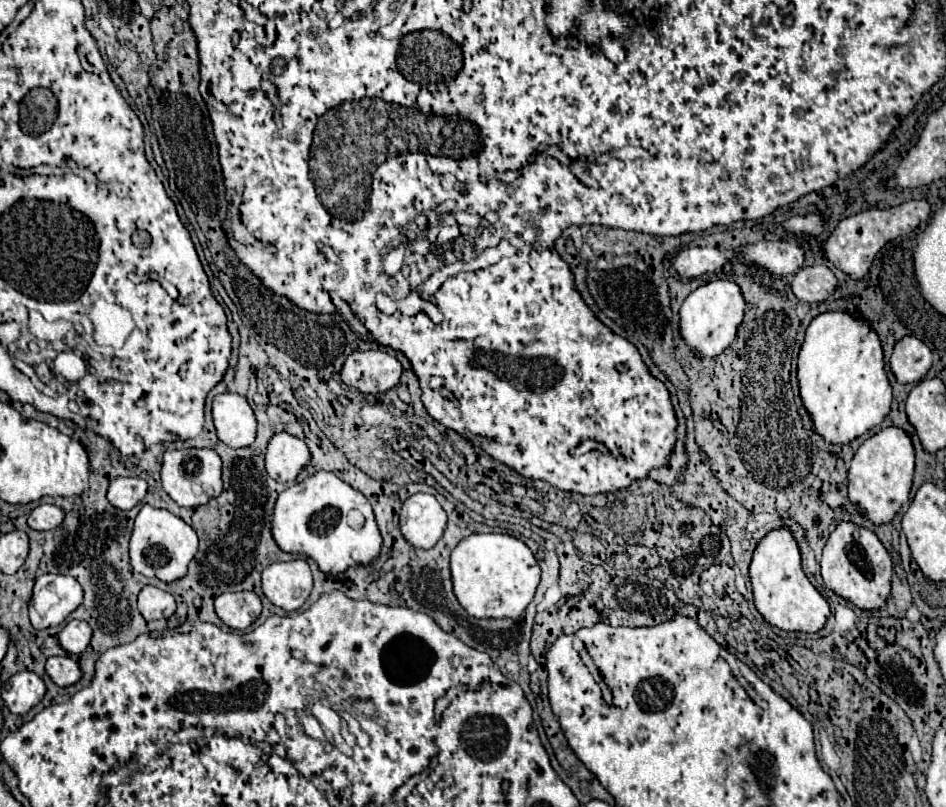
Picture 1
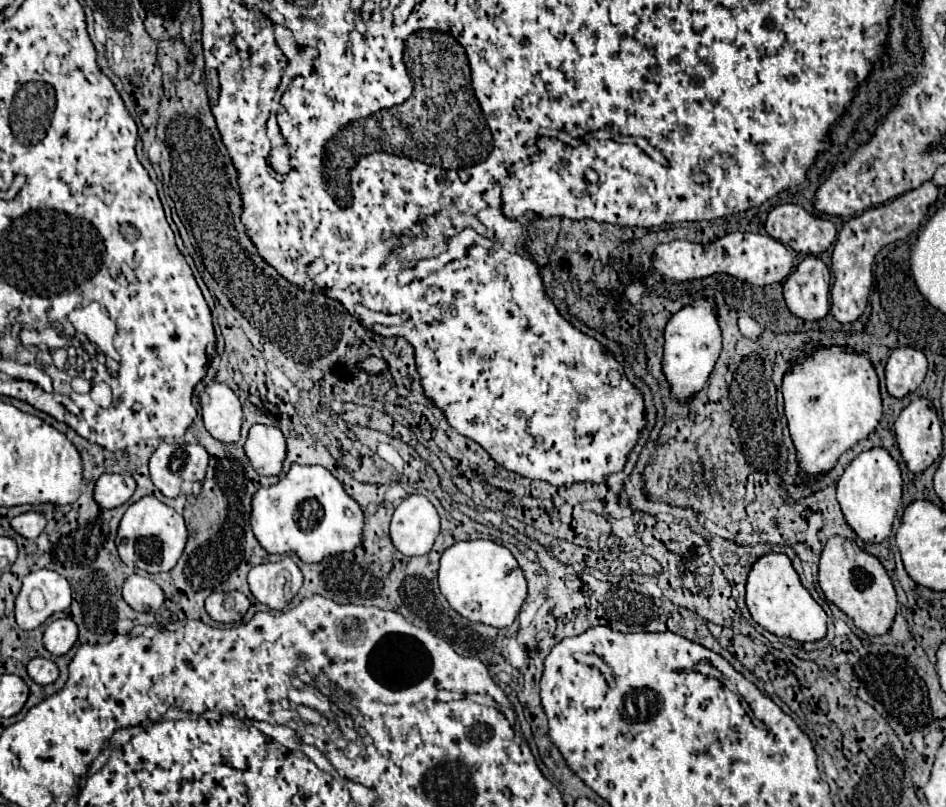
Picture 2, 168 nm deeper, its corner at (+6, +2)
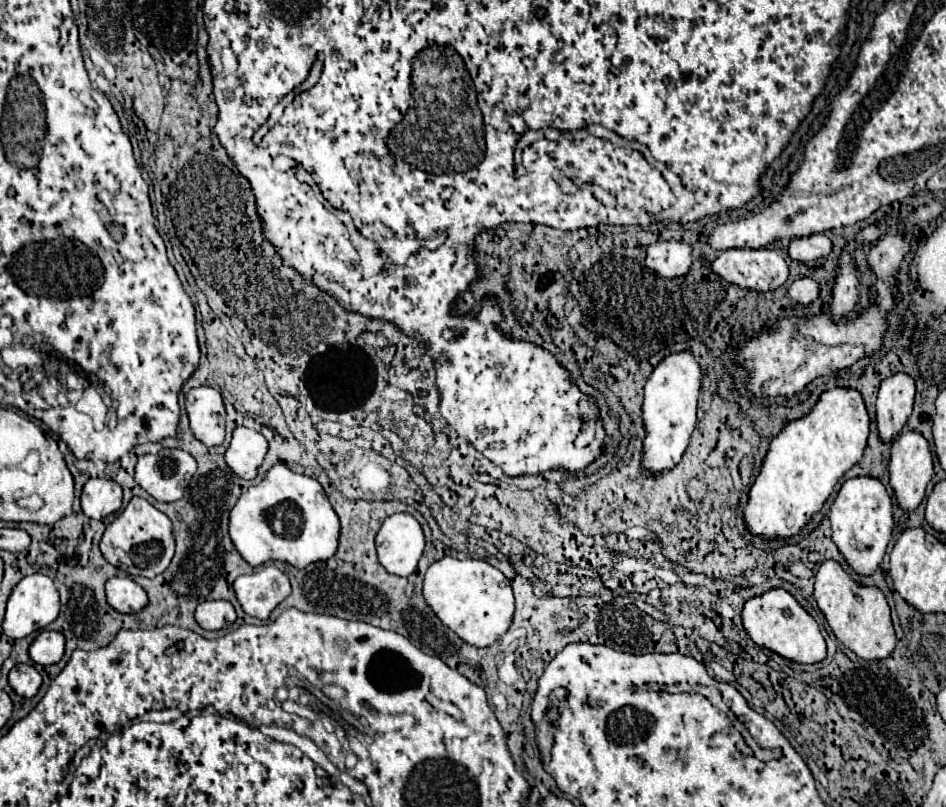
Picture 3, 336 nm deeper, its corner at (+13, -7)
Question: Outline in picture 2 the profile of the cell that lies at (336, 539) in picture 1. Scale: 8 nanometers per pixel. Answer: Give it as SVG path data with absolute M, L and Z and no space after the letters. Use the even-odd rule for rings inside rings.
M292 464L290 472L280 478L278 484L270 488L260 488L256 492L256 498L252 500L252 530L270 554L284 554L294 552L298 558L306 564L322 562L324 558L338 556L342 552L354 552L362 544L362 530L364 530L364 512L360 504L346 494L342 484L324 468L324 466L300 466ZM346 510L352 512L352 516L346 516Z

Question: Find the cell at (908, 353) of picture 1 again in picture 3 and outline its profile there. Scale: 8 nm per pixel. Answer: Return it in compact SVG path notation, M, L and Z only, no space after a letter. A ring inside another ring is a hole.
M897 373L881 383L875 419L879 439L883 443L893 441L907 425L907 419L913 409L913 397L915 381L905 373Z

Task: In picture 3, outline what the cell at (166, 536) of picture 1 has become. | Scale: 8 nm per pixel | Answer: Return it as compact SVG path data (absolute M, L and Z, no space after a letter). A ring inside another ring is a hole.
M133 497L125 507L125 511L105 527L99 549L111 565L127 571L129 575L155 577L161 571L165 571L173 559L173 553L175 553L173 525L169 517L159 509L155 509L149 501L141 497Z

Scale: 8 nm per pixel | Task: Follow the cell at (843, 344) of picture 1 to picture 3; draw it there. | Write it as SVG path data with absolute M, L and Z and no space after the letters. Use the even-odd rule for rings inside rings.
M837 387L823 393L809 415L785 425L771 441L743 507L747 531L769 543L797 535L823 509L839 479L861 461L867 435L869 415L859 391Z

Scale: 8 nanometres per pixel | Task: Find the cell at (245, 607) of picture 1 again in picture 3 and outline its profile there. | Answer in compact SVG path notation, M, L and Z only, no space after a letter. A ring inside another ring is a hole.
M203 601L197 605L195 619L203 629L225 629L235 623L235 609L229 601Z

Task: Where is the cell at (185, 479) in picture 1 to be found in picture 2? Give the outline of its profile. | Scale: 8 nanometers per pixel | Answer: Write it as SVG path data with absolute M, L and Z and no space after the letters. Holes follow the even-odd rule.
M160 444L150 458L150 478L154 486L168 498L200 494L208 460L210 456L200 444Z

